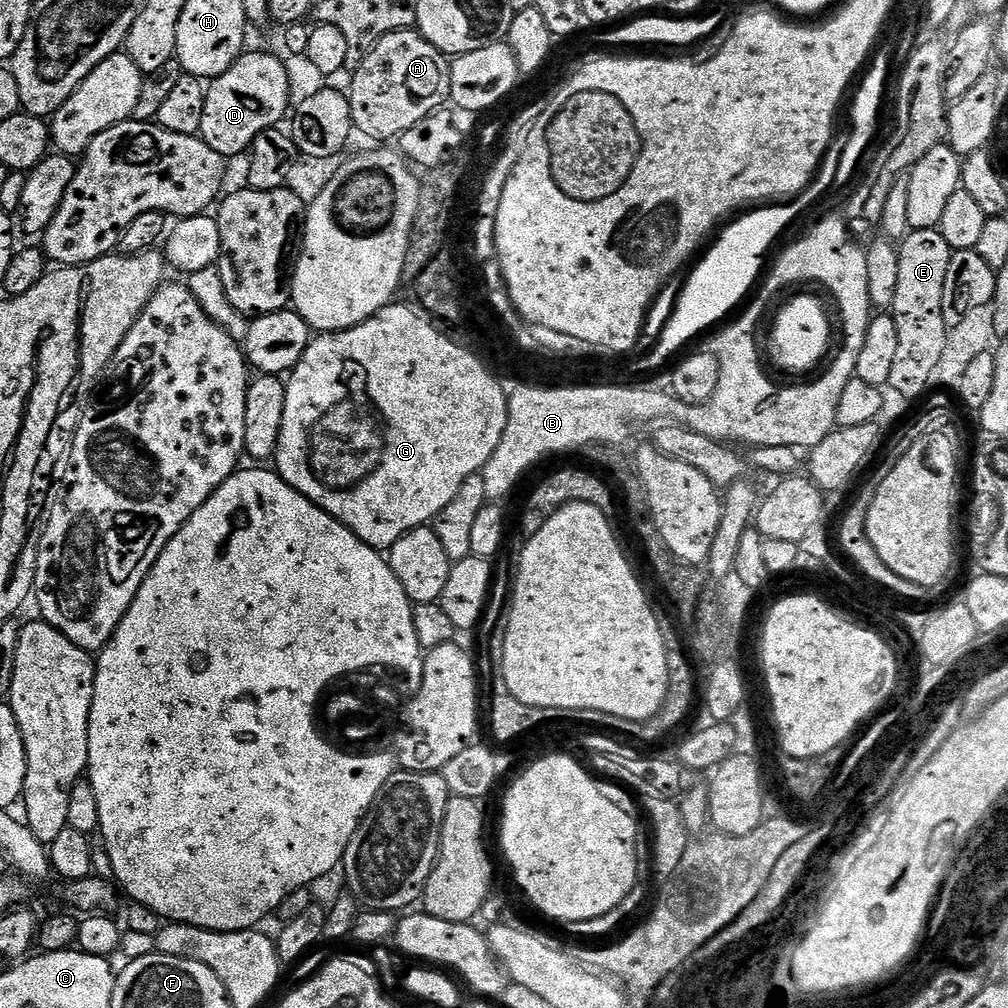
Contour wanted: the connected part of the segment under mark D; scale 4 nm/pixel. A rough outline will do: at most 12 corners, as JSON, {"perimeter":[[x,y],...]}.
{"perimeter":[[245,51],[206,88],[199,137],[243,157],[290,112],[288,68]]}

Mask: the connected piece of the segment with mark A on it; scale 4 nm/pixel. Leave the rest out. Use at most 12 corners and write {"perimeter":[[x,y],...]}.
{"perimeter":[[386,34],[351,75],[353,125],[395,141],[452,94],[449,57]]}

